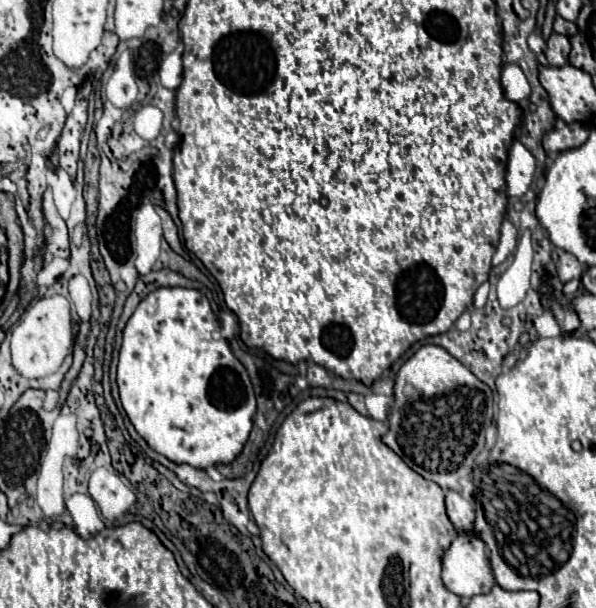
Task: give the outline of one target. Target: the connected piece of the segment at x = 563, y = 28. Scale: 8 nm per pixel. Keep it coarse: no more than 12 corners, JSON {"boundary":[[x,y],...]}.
{"boundary":[[561,17],[555,19],[555,33],[573,37],[577,25]]}

